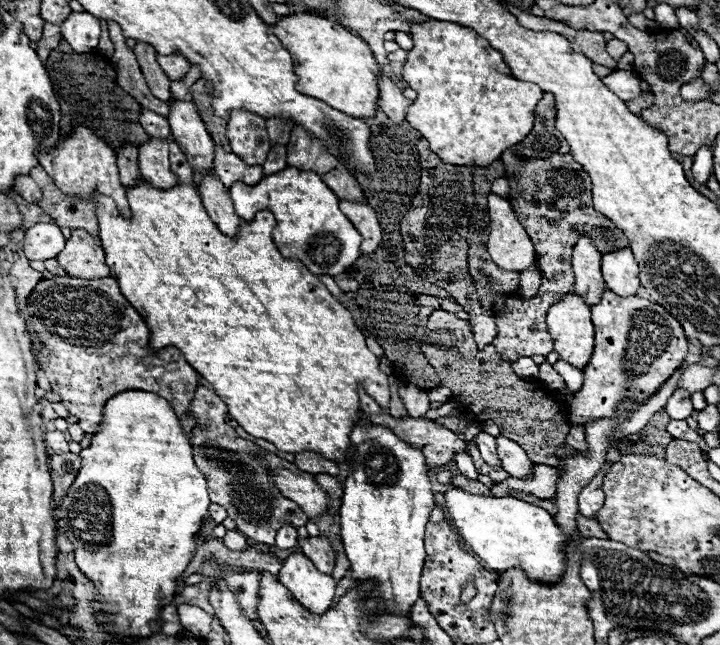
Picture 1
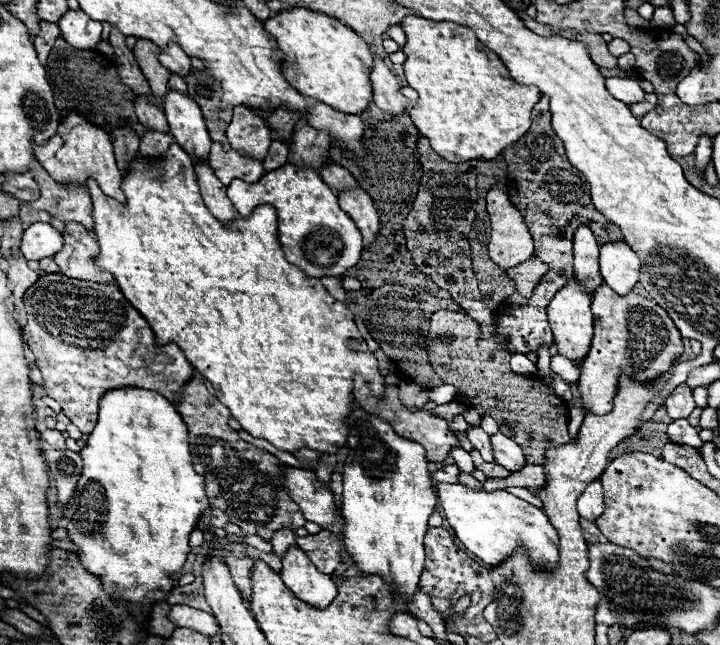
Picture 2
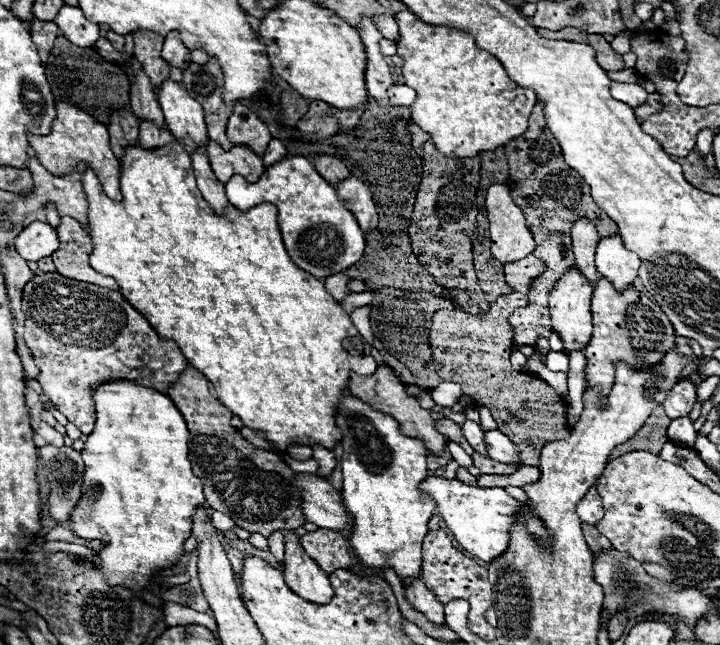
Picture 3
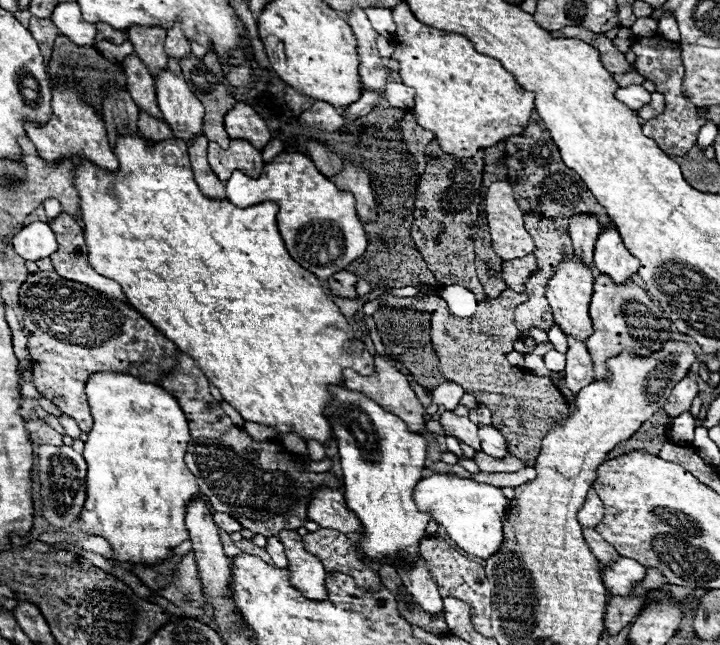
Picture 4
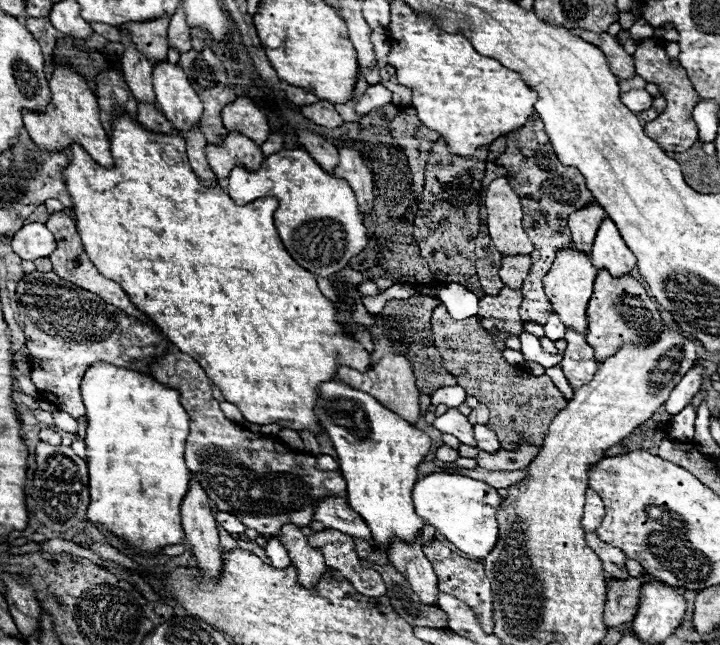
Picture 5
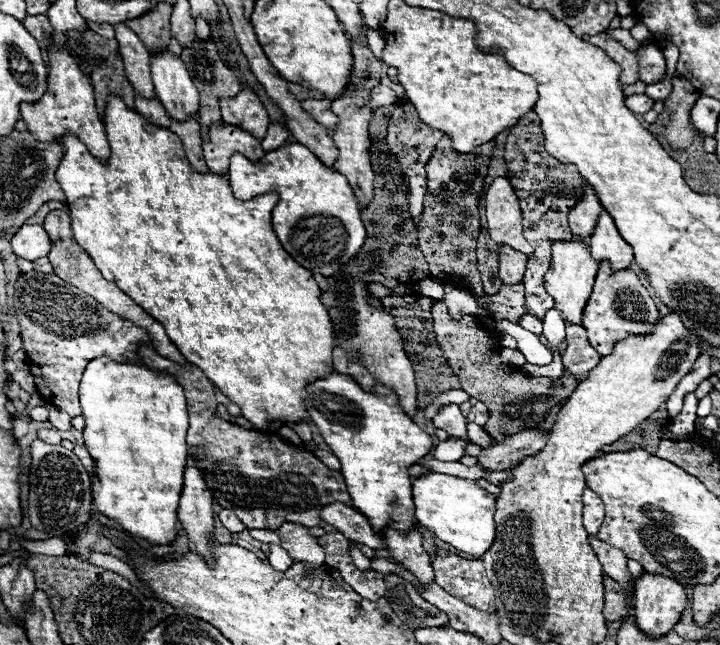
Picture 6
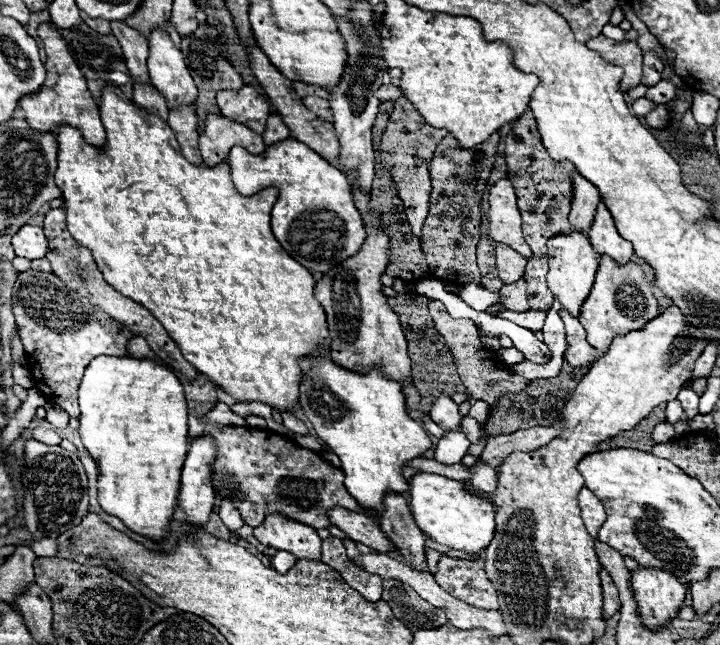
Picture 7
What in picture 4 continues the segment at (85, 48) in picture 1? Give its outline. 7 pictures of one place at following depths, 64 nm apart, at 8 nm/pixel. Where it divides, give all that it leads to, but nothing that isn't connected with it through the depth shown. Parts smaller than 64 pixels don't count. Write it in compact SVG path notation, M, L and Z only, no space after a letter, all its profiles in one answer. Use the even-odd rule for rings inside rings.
M76 2L58 4L52 14L52 22L64 36L68 36L78 46L90 46L98 34L96 26L82 18L80 6Z

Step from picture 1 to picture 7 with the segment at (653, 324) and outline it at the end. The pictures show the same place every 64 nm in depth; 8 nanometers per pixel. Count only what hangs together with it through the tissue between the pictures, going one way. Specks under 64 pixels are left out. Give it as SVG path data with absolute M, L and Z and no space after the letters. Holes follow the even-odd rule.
M600 256L600 266L592 292L580 308L580 324L588 332L588 342L596 350L608 352L614 336L624 336L632 330L642 330L658 314L658 302L650 290L650 284L644 280L642 268L632 262L618 266L610 256Z

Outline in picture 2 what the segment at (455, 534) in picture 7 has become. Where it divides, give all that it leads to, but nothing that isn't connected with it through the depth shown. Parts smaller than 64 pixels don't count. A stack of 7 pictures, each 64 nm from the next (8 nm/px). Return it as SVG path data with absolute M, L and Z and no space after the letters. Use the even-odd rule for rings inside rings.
M438 484L436 492L444 508L444 516L458 540L486 564L500 566L518 548L524 548L524 552L528 552L528 560L532 560L532 566L538 570L552 570L558 566L560 536L540 508L508 494L506 490L484 492L468 490L462 484Z

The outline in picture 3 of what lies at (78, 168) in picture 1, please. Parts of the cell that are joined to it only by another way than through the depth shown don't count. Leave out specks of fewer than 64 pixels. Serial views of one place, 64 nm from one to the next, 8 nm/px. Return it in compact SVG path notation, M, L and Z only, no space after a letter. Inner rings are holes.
M56 102L56 112L58 112L58 116L56 116L56 120L52 124L52 132L48 136L28 134L28 142L36 150L36 158L40 160L40 164L56 176L66 176L80 162L84 162L88 168L92 168L96 172L106 196L120 202L122 200L120 186L118 186L118 182L120 182L120 162L110 150L106 126L92 120L86 112L80 112L80 108L76 108L70 102Z

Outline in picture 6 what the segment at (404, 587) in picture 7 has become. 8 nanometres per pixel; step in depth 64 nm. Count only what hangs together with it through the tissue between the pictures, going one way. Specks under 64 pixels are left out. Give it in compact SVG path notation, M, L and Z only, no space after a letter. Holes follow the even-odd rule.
M386 574L386 600L390 602L392 610L408 624L410 628L432 628L432 626L446 626L448 616L440 612L436 606L426 602L416 588L396 574Z

